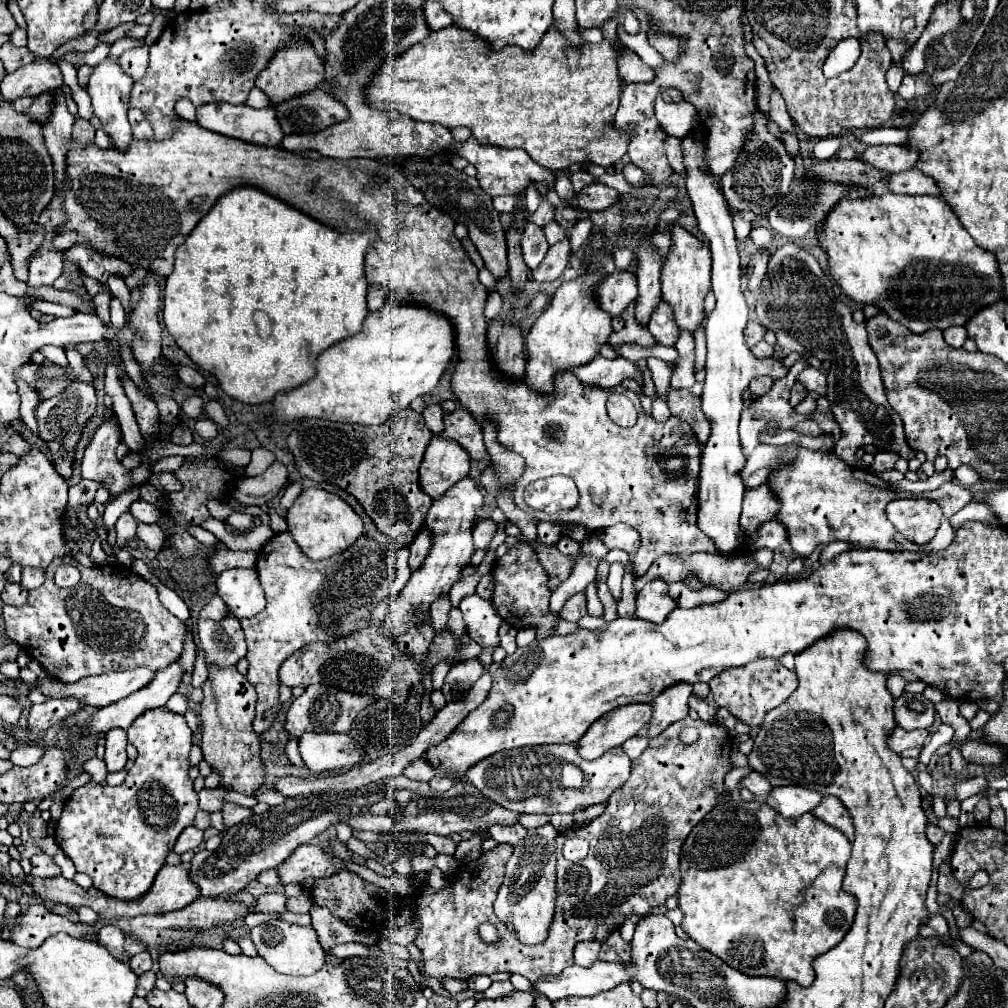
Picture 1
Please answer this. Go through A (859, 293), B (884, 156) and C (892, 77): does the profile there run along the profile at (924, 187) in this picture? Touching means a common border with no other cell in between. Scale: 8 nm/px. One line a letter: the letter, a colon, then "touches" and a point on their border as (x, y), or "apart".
A: touches (916, 194)
B: touches (903, 171)
C: apart

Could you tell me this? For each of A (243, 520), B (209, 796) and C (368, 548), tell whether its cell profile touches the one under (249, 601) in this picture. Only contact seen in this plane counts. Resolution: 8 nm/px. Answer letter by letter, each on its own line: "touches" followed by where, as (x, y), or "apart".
A: apart
B: apart
C: touches (264, 596)

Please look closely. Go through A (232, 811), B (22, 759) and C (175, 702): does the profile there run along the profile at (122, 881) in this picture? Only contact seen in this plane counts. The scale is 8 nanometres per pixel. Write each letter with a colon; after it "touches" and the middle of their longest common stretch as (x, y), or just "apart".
A: apart
B: apart
C: touches (173, 712)

